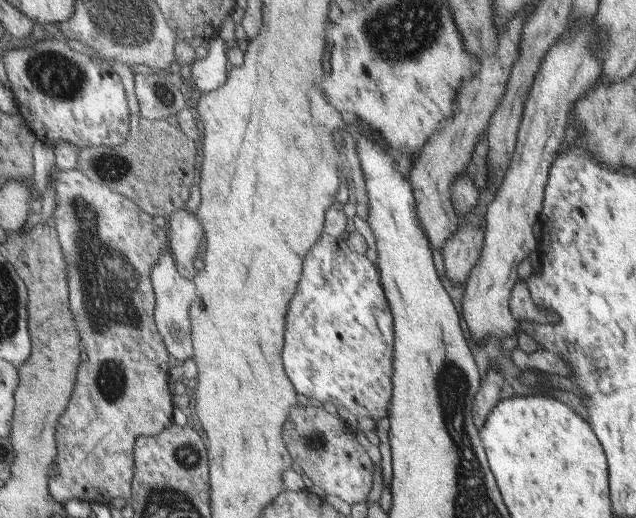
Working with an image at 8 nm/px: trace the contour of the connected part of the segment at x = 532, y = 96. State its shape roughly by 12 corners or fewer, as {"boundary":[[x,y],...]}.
{"boundary":[[593,24],[554,40],[527,92],[461,299],[475,344],[521,334],[515,266],[535,250],[553,154],[599,78]]}

